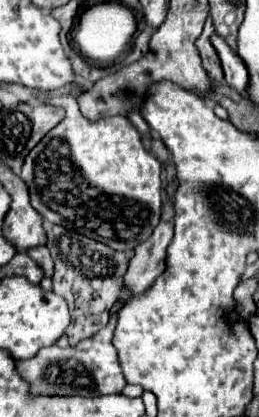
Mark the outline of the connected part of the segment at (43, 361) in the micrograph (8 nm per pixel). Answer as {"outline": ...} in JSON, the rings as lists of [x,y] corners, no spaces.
{"outline":[[[116,317],[110,319],[106,327],[102,327],[96,335],[80,341],[74,347],[60,349],[56,345],[40,349],[36,357],[28,361],[18,361],[16,369],[24,381],[28,381],[32,395],[80,395],[80,397],[96,397],[96,395],[110,395],[120,393],[126,385],[122,369],[118,365],[118,353],[112,345]]]}

